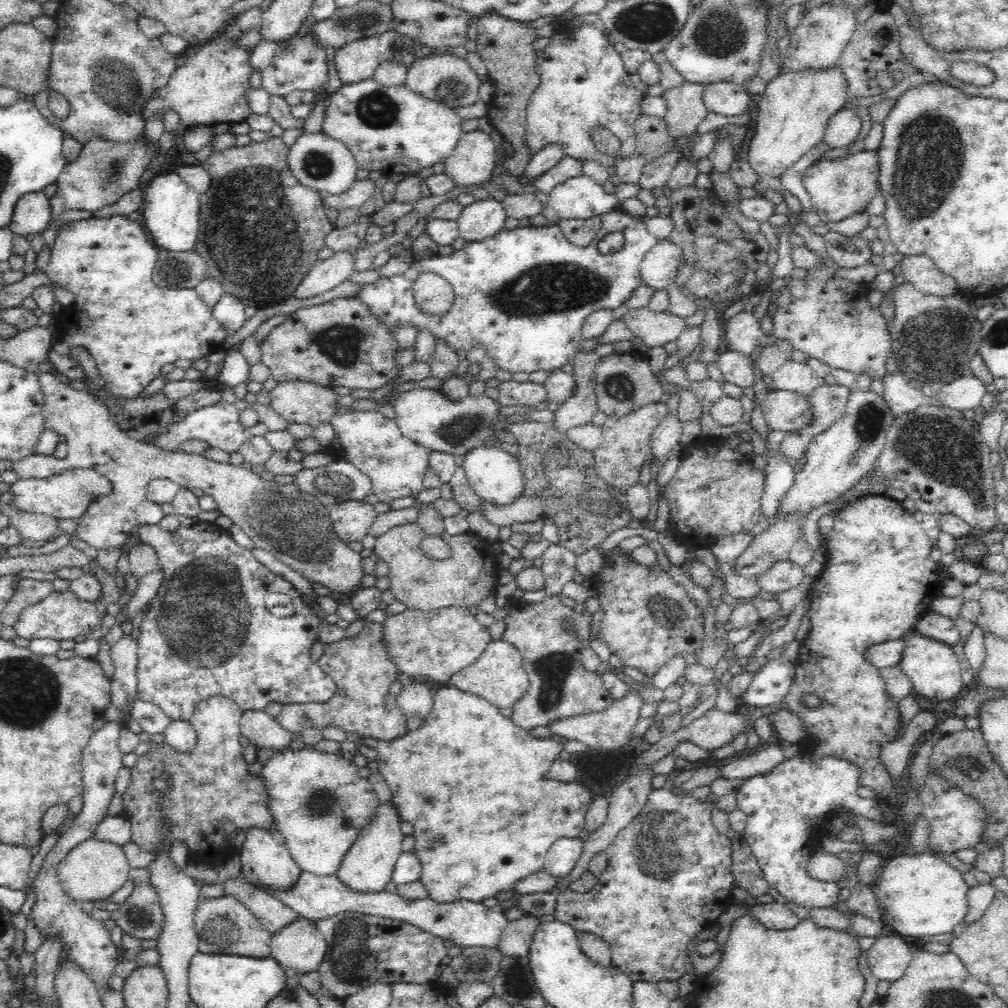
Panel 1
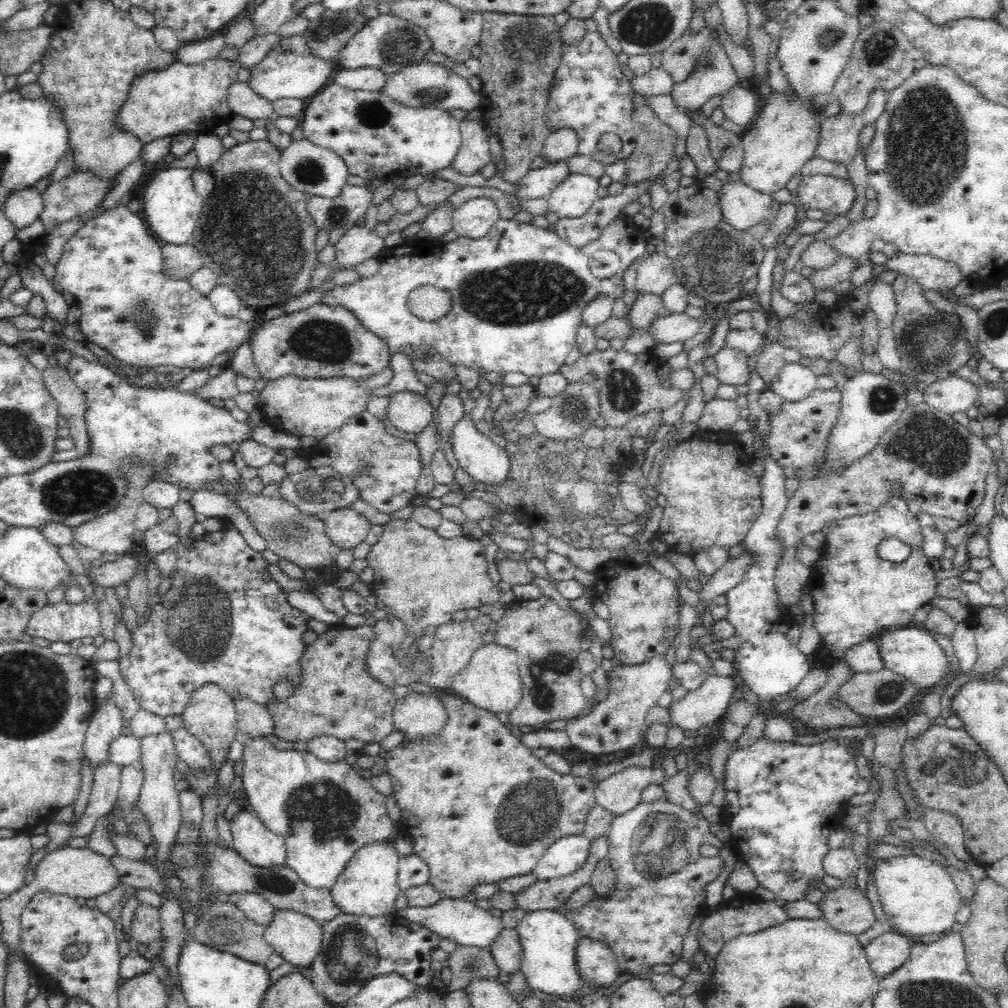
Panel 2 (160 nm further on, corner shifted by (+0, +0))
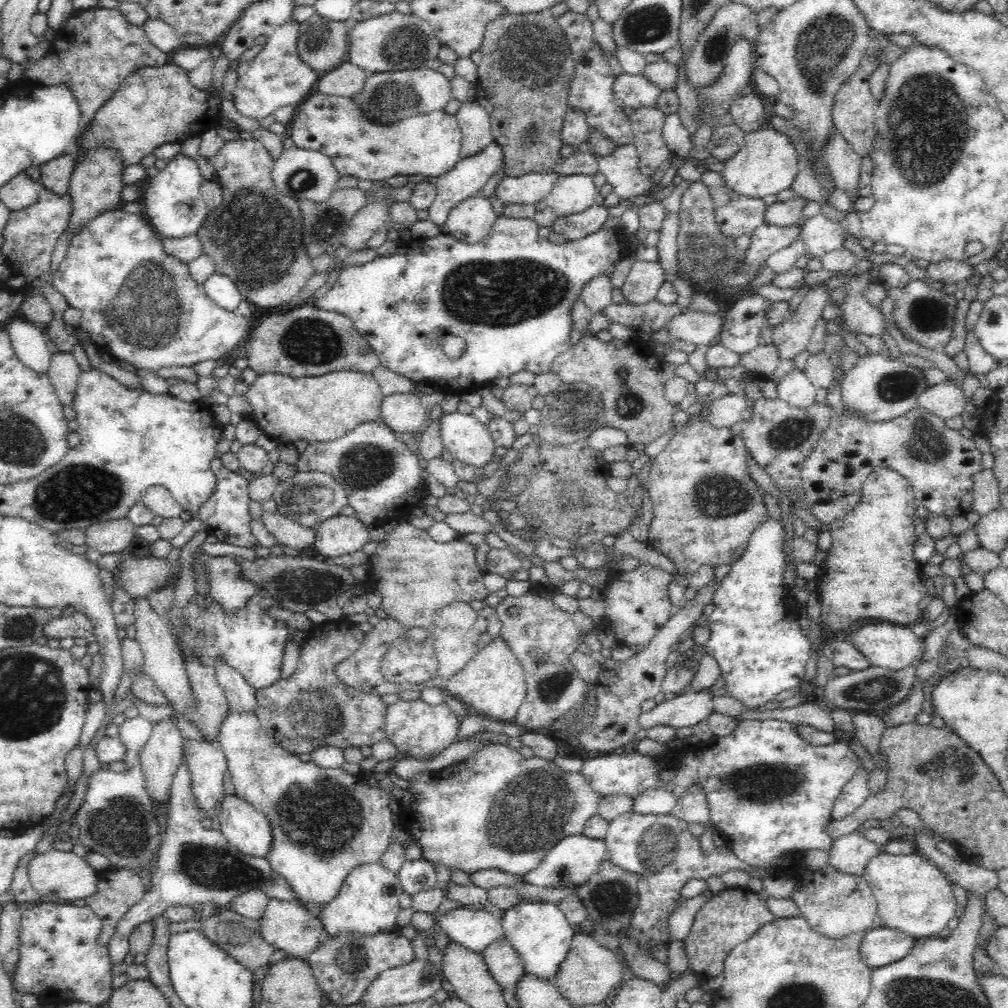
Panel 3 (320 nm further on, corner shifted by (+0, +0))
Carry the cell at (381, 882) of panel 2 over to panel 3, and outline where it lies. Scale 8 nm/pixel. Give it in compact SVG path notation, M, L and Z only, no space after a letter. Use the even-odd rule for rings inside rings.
M373 862L352 870L338 891L337 897L325 904L317 917L328 937L345 936L346 933L378 934L397 926L396 918L401 910L399 897L403 895L405 894L399 878L382 867L380 862Z

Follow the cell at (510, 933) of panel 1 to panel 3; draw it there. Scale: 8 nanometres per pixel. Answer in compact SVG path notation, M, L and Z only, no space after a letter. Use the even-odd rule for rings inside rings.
M504 935L484 948L481 957L494 981L502 989L516 985L524 975L523 960Z

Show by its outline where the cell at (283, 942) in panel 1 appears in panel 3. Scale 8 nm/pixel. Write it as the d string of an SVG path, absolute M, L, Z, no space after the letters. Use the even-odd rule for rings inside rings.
M271 898L259 919L259 930L266 942L277 949L284 950L290 956L306 959L318 948L318 936L322 934L322 923L304 905L293 900Z

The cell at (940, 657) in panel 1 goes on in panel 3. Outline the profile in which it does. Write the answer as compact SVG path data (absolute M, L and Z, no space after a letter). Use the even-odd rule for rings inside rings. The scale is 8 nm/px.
M880 622L880 624L866 624L858 630L845 636L846 641L854 645L872 666L900 670L912 662L916 662L924 654L924 638L912 632L910 626Z

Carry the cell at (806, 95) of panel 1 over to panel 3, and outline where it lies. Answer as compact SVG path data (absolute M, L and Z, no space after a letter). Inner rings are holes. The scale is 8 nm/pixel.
M764 126L762 130L758 132L746 133L745 142L731 158L726 161L722 161L723 168L720 171L722 175L722 181L724 181L724 187L730 191L730 193L738 193L743 197L750 198L763 198L768 194L778 194L780 190L786 190L790 188L794 176L798 170L797 151L791 139L780 132L777 132L773 126Z

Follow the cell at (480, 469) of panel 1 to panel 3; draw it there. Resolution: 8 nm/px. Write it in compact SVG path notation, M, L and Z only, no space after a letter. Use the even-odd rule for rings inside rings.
M459 411L443 413L438 418L438 433L443 447L453 458L481 469L494 456L494 441L488 428L472 414Z

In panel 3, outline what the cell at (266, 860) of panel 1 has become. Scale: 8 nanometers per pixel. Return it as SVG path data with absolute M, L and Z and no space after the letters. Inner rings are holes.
M225 793L218 804L221 834L232 846L250 856L264 857L273 842L269 820L245 798Z

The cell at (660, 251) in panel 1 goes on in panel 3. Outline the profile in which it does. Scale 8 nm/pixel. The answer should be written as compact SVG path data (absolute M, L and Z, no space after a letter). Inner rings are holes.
M635 261L624 283L619 288L624 300L630 304L644 304L656 298L664 282L660 261Z

